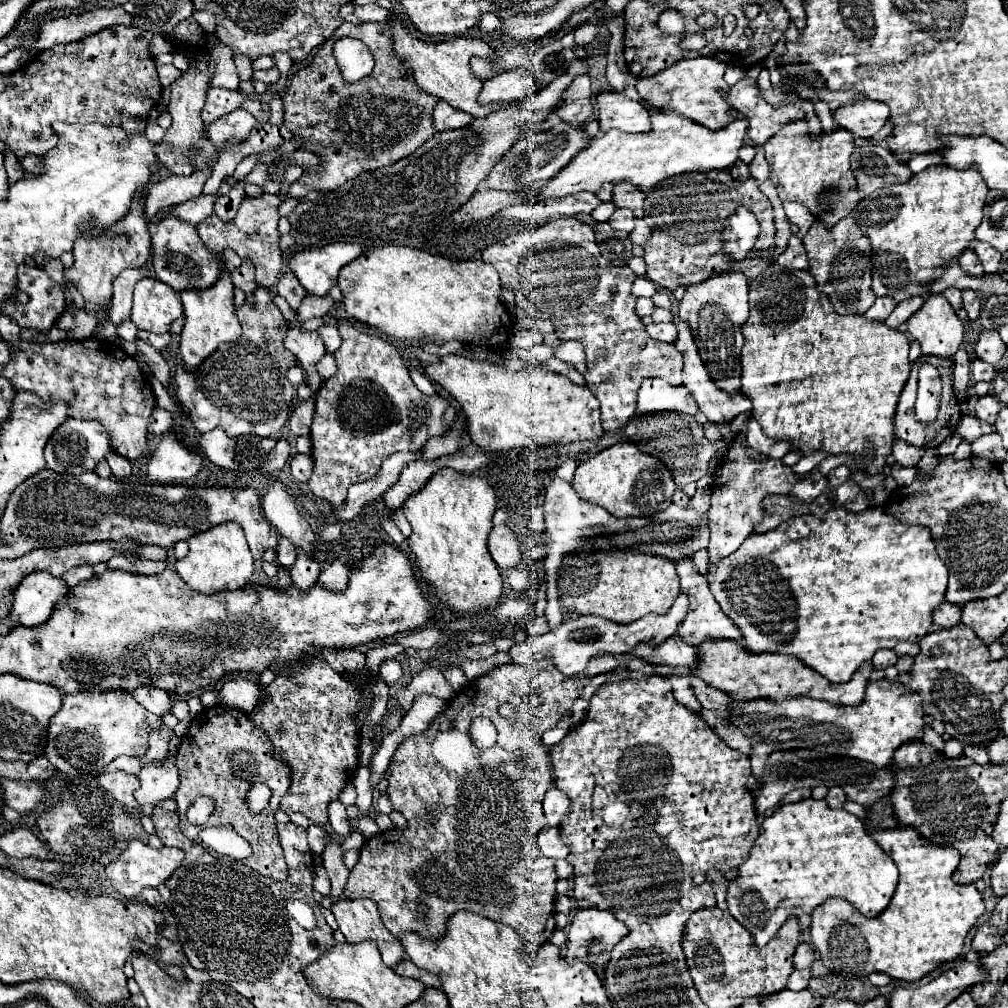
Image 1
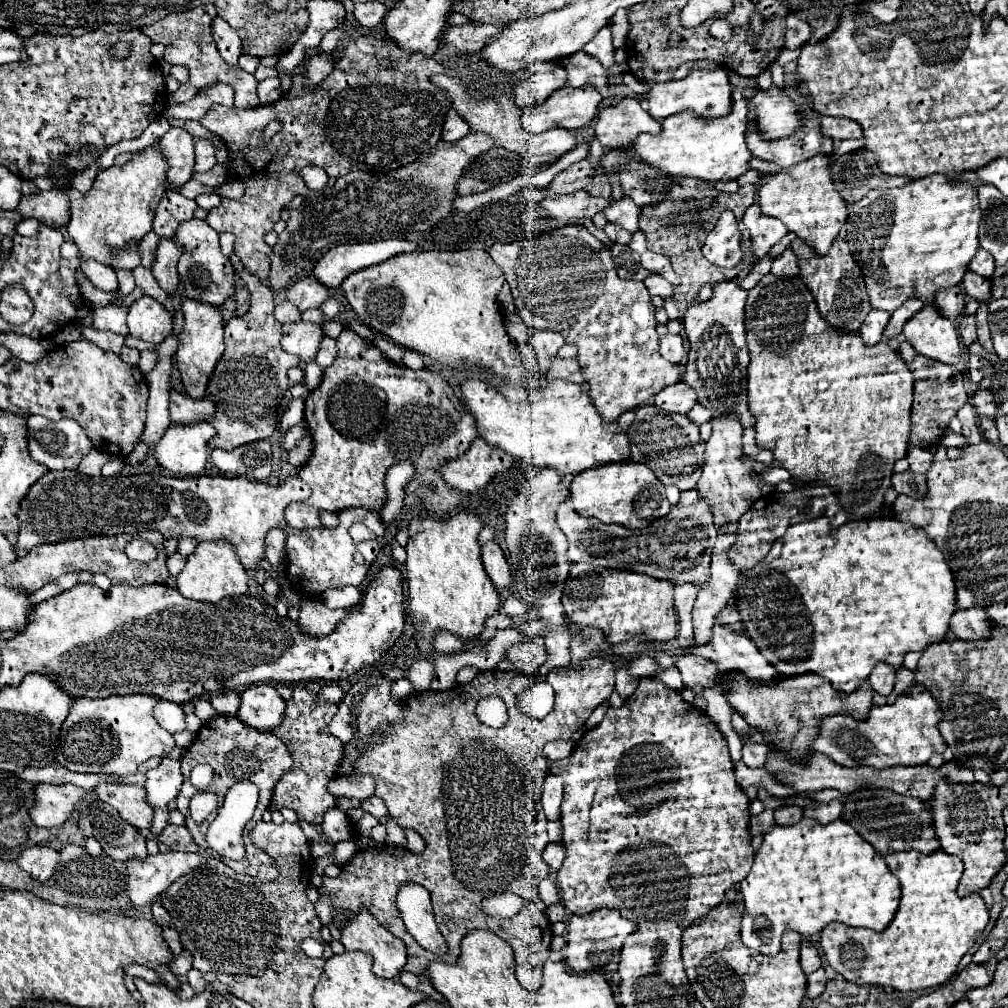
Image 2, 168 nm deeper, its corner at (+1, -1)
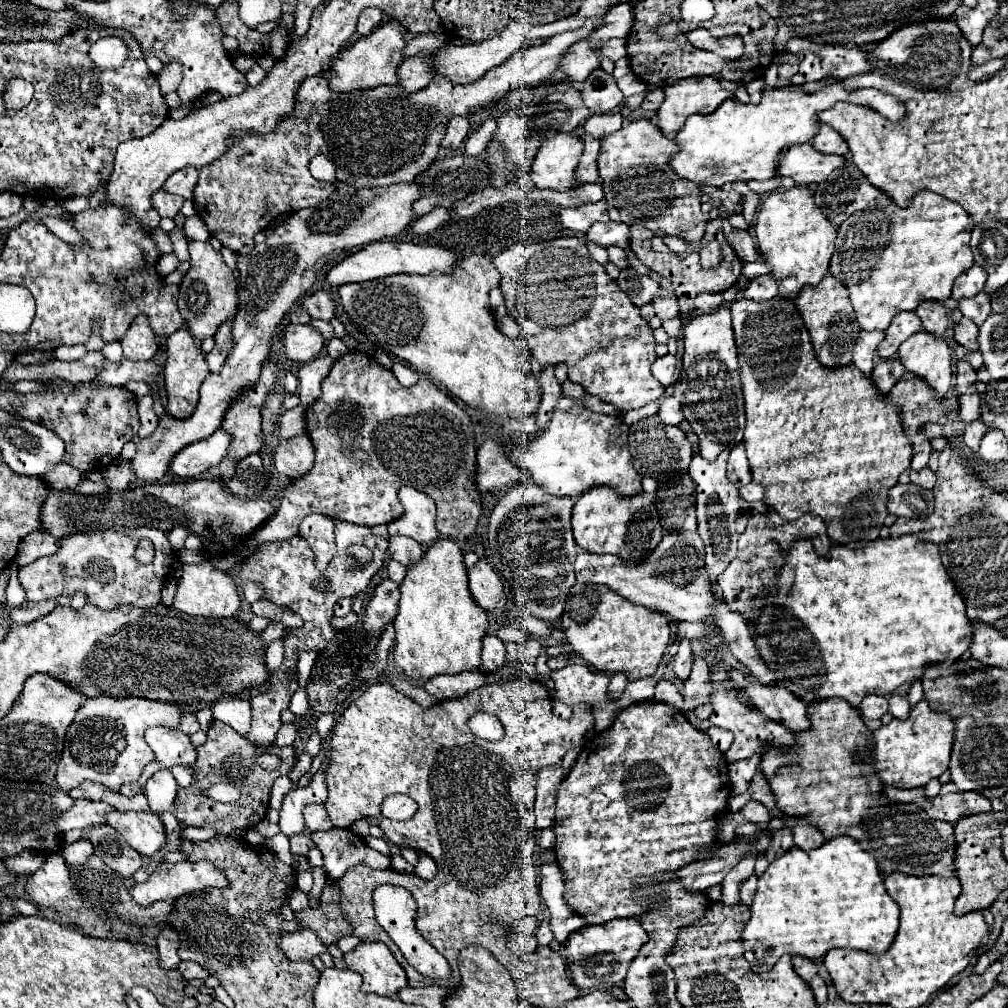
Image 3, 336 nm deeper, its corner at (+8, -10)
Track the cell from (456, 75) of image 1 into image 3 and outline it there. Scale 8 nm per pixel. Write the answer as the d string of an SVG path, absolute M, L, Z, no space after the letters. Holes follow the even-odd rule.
M555 134L539 148L539 154L533 162L531 178L537 188L553 188L567 192L577 188L575 170L583 154L583 140L573 134Z

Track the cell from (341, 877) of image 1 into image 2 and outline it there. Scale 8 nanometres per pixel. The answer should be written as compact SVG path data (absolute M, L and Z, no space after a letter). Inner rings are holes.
M320 895L320 899L314 903L316 913L318 913L322 925L328 925L328 923L334 919L334 907L332 907L332 901L334 901L334 899L328 897L328 895Z

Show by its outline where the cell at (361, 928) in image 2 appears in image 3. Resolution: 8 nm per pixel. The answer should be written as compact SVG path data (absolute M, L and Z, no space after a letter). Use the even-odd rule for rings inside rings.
M361 942L355 950L345 954L347 968L363 976L361 990L397 998L397 992L407 986L407 974L383 942Z

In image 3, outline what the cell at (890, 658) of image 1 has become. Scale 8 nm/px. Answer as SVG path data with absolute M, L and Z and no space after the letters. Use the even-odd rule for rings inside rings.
M871 694L861 702L859 712L861 712L863 720L877 720L887 712L887 708L889 708L889 700L887 698L879 698L879 696Z

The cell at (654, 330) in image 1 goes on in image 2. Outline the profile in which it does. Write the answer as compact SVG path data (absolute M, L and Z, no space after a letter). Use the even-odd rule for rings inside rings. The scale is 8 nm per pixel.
M666 333L660 337L660 353L666 357L670 363L680 363L684 357L684 345L682 337L674 333Z

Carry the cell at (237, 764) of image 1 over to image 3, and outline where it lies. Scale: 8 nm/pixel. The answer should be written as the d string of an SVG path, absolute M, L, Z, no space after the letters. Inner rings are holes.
M211 722L207 730L207 742L197 748L199 758L195 764L194 782L189 788L180 788L175 800L175 816L187 826L209 826L217 828L225 834L231 830L246 831L257 826L269 808L269 792L275 782L275 778L281 776L281 772L265 772L255 764L255 758L261 754L277 754L283 758L283 762L295 762L295 750L291 746L279 748L275 744L271 746L255 746L247 738L239 736L231 726L223 722ZM217 782L231 782L241 790L241 798L235 804L221 804L209 797L205 797L201 791L209 790Z

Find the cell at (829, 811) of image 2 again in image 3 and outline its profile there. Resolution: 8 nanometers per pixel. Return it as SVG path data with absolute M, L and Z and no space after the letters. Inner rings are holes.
M798 818L797 825L793 828L793 838L795 846L801 850L815 850L825 842L821 832L805 818Z

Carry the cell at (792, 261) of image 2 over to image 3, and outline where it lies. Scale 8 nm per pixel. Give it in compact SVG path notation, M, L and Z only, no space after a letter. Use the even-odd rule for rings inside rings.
M757 276L749 282L747 290L743 290L739 294L739 298L747 298L747 300L755 300L755 302L763 302L763 300L771 300L777 296L777 286L773 278L767 276Z

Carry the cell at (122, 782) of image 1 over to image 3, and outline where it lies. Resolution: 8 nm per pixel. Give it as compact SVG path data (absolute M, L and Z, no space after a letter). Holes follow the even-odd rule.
M113 810L107 814L107 824L115 828L131 848L147 858L153 858L167 842L165 826L157 814Z

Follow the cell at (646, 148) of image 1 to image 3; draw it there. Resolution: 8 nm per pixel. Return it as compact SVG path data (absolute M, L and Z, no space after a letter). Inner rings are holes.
M839 82L823 84L815 92L767 88L757 106L727 100L713 114L689 116L683 130L679 130L675 136L681 152L673 156L671 168L681 178L701 186L711 184L717 188L725 182L737 180L769 180L777 176L777 166L783 150L797 142L811 142L819 132L817 114L835 106L837 102L867 106L891 122L905 118L905 104L899 98L875 88L845 90Z

